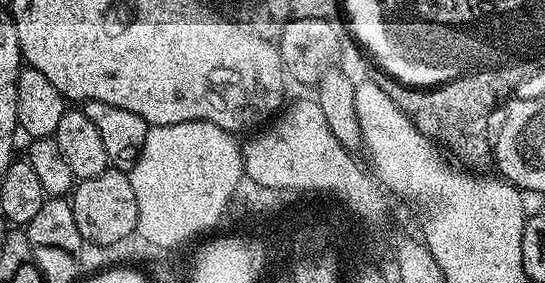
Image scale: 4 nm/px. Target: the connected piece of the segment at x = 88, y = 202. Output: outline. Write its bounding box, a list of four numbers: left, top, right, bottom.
[70,166,138,245]

